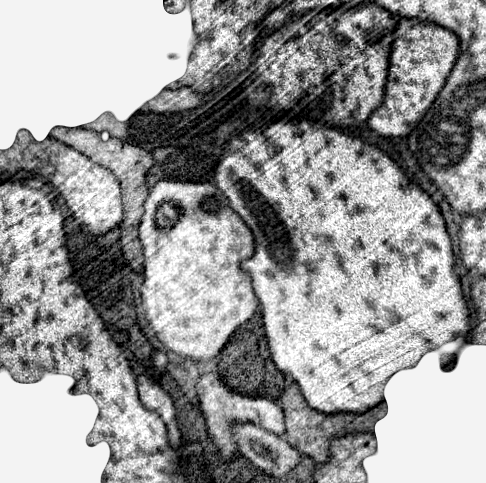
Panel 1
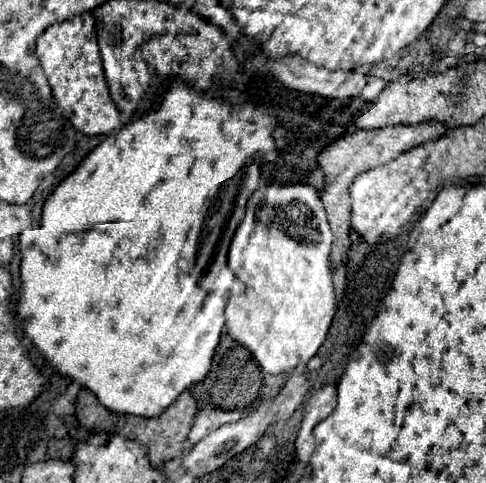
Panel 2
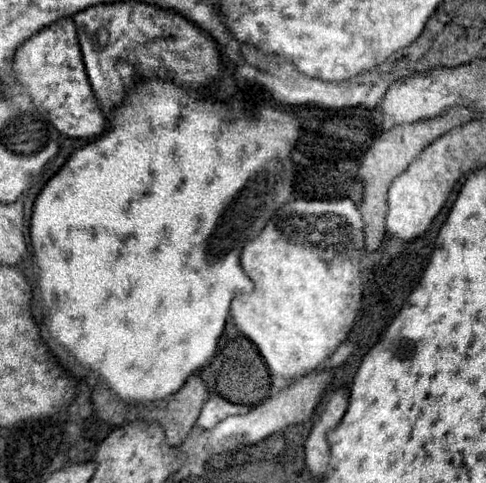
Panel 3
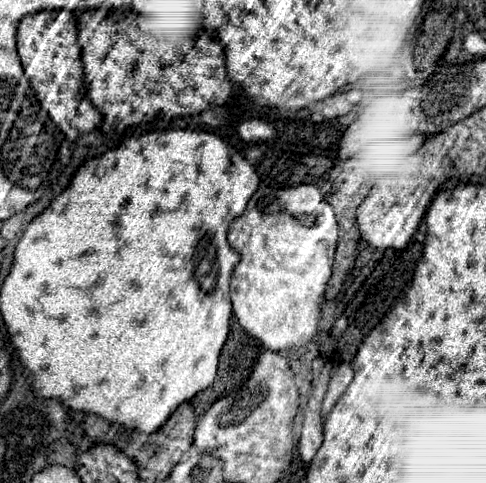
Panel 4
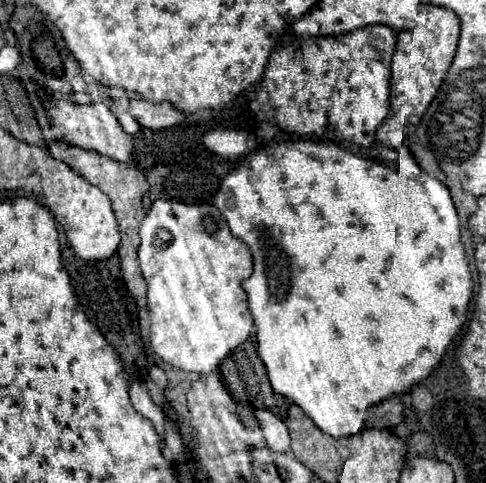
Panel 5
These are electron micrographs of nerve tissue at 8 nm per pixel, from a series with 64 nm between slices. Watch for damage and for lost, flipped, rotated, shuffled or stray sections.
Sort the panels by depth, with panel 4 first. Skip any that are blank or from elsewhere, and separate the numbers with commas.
4, 5, 1, 2, 3

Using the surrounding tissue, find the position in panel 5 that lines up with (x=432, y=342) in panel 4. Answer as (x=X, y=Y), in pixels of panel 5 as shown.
(x=49, y=351)

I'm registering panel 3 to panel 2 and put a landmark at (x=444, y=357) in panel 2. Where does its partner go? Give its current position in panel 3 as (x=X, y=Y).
(x=468, y=351)

